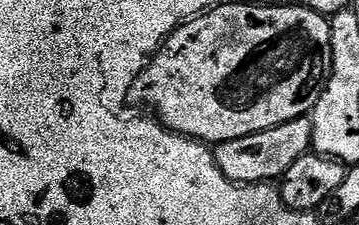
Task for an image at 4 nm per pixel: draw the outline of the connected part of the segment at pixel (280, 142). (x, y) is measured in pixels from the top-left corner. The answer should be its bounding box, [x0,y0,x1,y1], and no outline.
[213,115,313,185]

